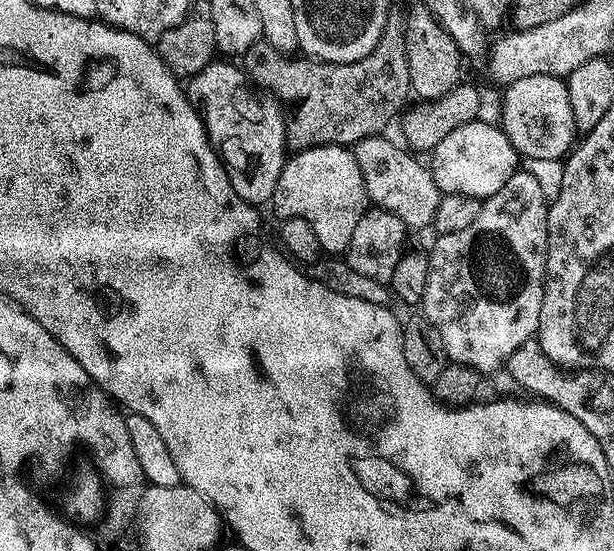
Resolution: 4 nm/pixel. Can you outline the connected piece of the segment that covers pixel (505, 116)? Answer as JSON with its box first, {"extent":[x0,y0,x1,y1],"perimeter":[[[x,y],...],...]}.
{"extent":[499,75,577,160],"perimeter":[[[529,75],[516,80],[504,92],[499,123],[518,156],[562,160],[572,150],[577,137],[568,82],[557,76]]]}

